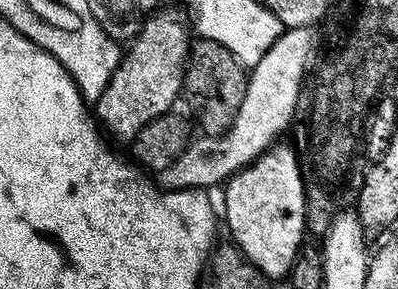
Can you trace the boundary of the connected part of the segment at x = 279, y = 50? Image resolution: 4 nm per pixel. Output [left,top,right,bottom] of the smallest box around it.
[158,26,320,191]

